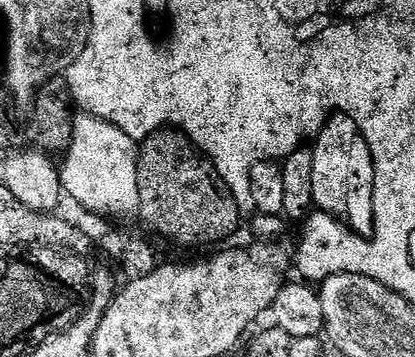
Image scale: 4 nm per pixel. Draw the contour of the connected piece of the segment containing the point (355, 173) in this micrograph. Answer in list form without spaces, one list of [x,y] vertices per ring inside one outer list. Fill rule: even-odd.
[[[336,114],[332,117],[323,132],[320,133],[317,144],[319,145],[315,147],[313,153],[314,173],[311,176],[312,202],[322,212],[333,215],[336,209],[345,209],[345,207],[337,205],[337,201],[335,201],[337,197],[333,197],[333,193],[337,191],[335,185],[341,185],[341,183],[331,183],[331,181],[335,177],[351,177],[349,179],[351,181],[350,190],[356,188],[361,191],[366,186],[368,175],[376,174],[377,159],[371,149],[371,144],[362,133],[359,124],[351,117],[348,117],[347,114]],[[331,185],[335,189],[329,189]]]

